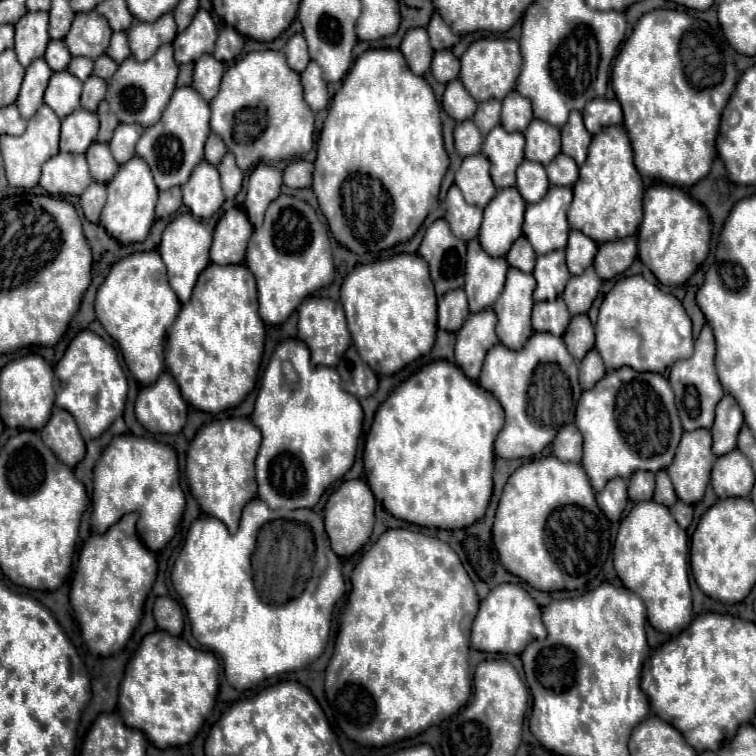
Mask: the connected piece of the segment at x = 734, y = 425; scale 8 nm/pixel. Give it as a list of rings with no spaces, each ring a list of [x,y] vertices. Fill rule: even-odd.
[[[725,395],[715,411],[715,423],[711,427],[715,455],[727,455],[737,447],[737,435],[743,425],[743,413],[731,395]]]

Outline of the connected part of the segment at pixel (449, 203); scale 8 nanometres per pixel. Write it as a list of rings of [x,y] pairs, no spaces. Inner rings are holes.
[[[451,185],[445,197],[445,219],[451,227],[451,231],[455,231],[457,239],[463,241],[471,241],[477,237],[479,227],[481,227],[481,219],[483,219],[483,209],[465,203],[461,191],[457,185]]]

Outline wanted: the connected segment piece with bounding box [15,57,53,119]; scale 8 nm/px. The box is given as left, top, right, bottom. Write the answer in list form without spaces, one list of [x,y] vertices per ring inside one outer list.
[[[43,57],[35,59],[29,67],[27,67],[27,75],[17,99],[17,107],[19,113],[23,115],[23,119],[31,119],[31,115],[35,115],[35,111],[43,105],[43,93],[47,89],[49,77],[53,75],[53,71],[47,67],[47,61]]]

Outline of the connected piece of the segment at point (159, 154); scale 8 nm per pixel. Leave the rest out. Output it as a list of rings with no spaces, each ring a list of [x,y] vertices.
[[[179,87],[175,89],[169,105],[165,107],[159,123],[145,129],[143,137],[139,139],[137,155],[145,159],[145,163],[149,165],[157,189],[165,191],[187,183],[191,171],[203,161],[203,147],[207,137],[209,137],[209,103],[193,87]]]

